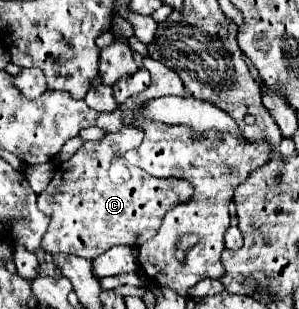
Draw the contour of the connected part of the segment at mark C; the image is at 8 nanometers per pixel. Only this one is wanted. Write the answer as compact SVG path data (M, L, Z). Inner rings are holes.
M122 128L120 132L106 134L100 140L84 142L70 160L58 164L54 178L50 180L46 190L38 196L38 208L50 216L48 230L42 238L42 248L46 254L66 252L66 254L74 254L74 256L92 260L92 258L104 254L112 246L126 244L126 246L138 248L156 234L156 230L162 222L162 216L170 208L190 202L190 198L194 196L194 188L192 188L192 184L188 184L188 180L154 178L154 176L142 172L140 168L128 166L128 162L124 160L124 152L130 148L136 148L140 142L142 142L140 128Z

